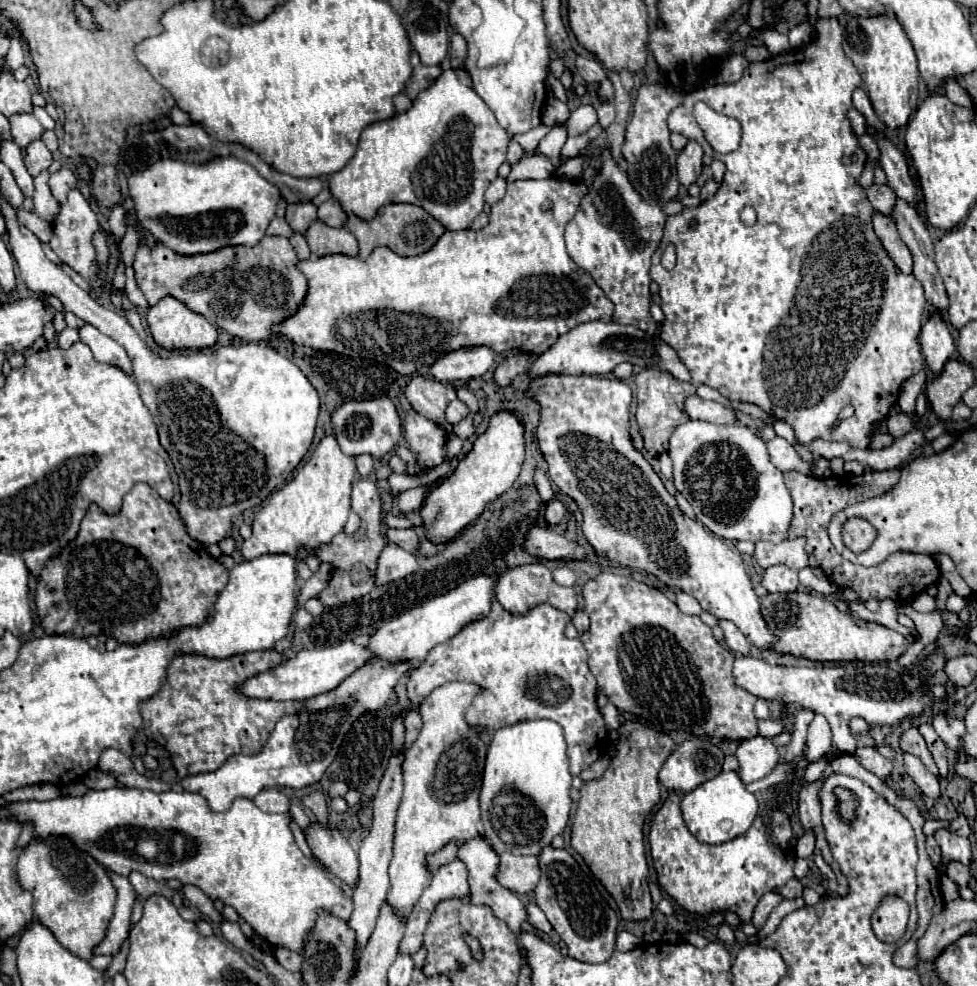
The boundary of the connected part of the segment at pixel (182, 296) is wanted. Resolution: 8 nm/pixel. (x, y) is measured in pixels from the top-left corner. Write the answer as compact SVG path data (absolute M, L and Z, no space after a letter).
M265 236L255 246L225 246L195 256L177 254L159 242L149 248L143 242L135 254L133 270L149 306L171 294L213 326L245 342L257 342L267 340L271 326L293 314L307 294L307 278L295 268L297 260L293 246L283 236Z

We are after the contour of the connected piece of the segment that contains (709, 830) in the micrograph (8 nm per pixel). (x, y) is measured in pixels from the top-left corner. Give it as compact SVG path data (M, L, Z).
M721 772L699 788L687 792L681 802L687 828L699 842L705 844L721 844L747 832L757 816L757 808L757 798L745 788L737 772Z

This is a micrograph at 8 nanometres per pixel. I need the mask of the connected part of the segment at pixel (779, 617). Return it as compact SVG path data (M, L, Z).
M805 592L791 594L767 594L761 598L761 612L767 620L767 628L779 640L771 646L777 654L793 654L813 662L851 662L851 660L897 660L905 648L907 638L875 622L853 620L851 614L837 610L829 600L823 600Z

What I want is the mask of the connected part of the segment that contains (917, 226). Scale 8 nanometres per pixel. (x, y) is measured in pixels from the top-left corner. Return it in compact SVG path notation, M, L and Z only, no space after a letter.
M897 200L893 218L901 234L901 240L907 244L907 248L913 254L913 276L923 284L927 302L933 306L933 312L939 312L939 314L947 312L949 298L947 298L943 280L939 276L939 270L933 262L933 256L935 256L933 242L923 218L917 214L915 208L911 208L903 200Z

